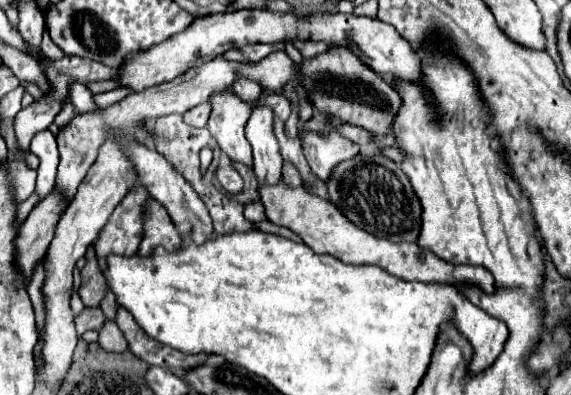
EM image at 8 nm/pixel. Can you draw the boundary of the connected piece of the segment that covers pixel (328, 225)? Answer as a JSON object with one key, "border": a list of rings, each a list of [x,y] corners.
{"border":[[[280,180],[274,186],[260,184],[258,186],[260,202],[266,208],[268,220],[272,220],[278,226],[286,226],[294,230],[304,244],[308,244],[316,254],[330,254],[346,264],[374,264],[390,272],[392,276],[398,276],[402,280],[418,280],[418,282],[444,282],[444,284],[456,284],[456,282],[472,282],[478,284],[484,292],[494,290],[494,280],[488,270],[480,266],[456,266],[450,264],[438,256],[434,256],[428,250],[418,248],[414,242],[400,242],[394,244],[384,238],[376,238],[362,228],[354,226],[330,200],[324,200],[316,194],[310,194],[300,188],[290,188],[284,180]]]}

